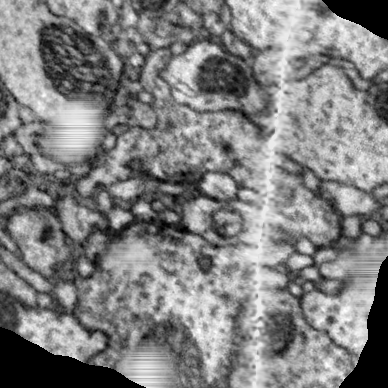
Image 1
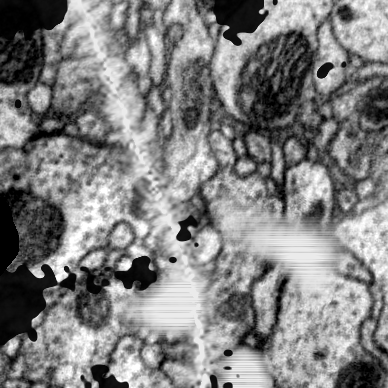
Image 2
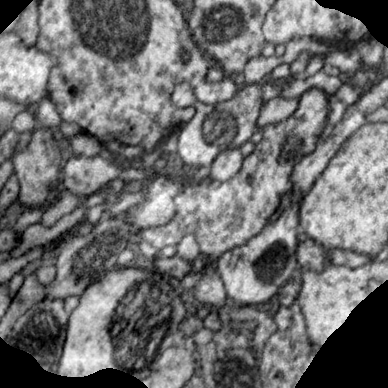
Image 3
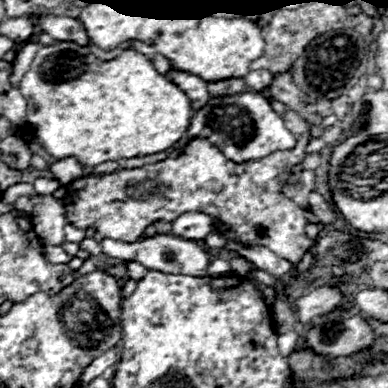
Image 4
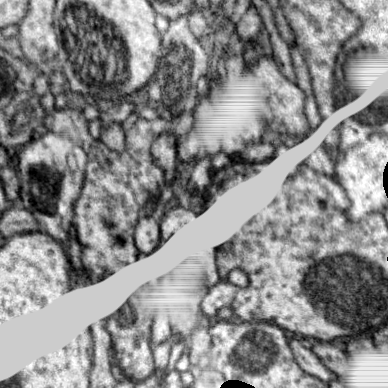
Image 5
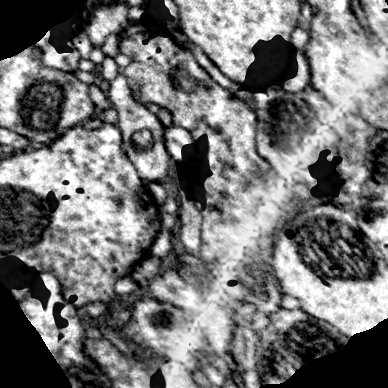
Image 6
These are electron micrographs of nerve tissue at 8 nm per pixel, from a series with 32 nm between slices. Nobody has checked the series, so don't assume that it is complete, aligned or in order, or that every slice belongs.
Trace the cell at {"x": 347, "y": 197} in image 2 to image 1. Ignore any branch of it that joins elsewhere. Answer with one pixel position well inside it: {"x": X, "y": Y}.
{"x": 232, "y": 45}

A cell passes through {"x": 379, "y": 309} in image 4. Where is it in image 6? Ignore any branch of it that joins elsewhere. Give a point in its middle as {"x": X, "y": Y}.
{"x": 217, "y": 335}

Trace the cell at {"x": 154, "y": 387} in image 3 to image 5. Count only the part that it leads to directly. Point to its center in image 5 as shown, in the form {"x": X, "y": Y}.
{"x": 38, "y": 39}

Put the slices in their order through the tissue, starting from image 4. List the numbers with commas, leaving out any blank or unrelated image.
4, 6, 1, 5, 3, 2

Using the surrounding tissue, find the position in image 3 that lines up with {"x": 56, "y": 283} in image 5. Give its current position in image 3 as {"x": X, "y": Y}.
{"x": 328, "y": 182}

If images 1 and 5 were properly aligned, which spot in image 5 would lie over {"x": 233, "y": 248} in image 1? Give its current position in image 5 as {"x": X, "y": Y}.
{"x": 210, "y": 293}

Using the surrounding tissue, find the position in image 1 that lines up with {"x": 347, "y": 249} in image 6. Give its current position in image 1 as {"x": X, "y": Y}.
{"x": 71, "y": 50}

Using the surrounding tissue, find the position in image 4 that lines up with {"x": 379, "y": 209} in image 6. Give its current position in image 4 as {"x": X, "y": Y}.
{"x": 362, "y": 108}

